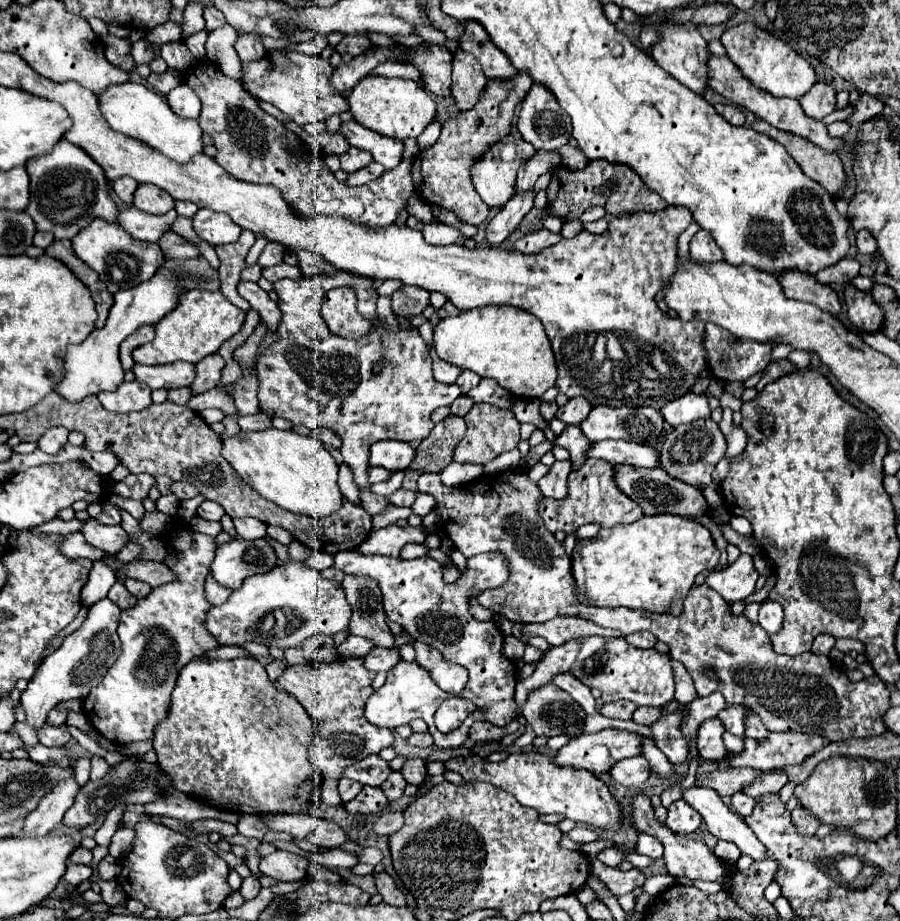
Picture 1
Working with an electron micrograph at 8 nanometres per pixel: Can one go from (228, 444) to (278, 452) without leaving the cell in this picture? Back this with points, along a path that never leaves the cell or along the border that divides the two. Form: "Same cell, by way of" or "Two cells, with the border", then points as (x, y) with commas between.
Same cell, by way of (252, 464), (272, 456)

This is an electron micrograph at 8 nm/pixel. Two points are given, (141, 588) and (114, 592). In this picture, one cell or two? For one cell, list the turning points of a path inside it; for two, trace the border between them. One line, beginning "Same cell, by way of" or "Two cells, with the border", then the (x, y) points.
Two cells, with the border (123, 579), (127, 591), (129, 591), (131, 595), (138, 597), (138, 600)

